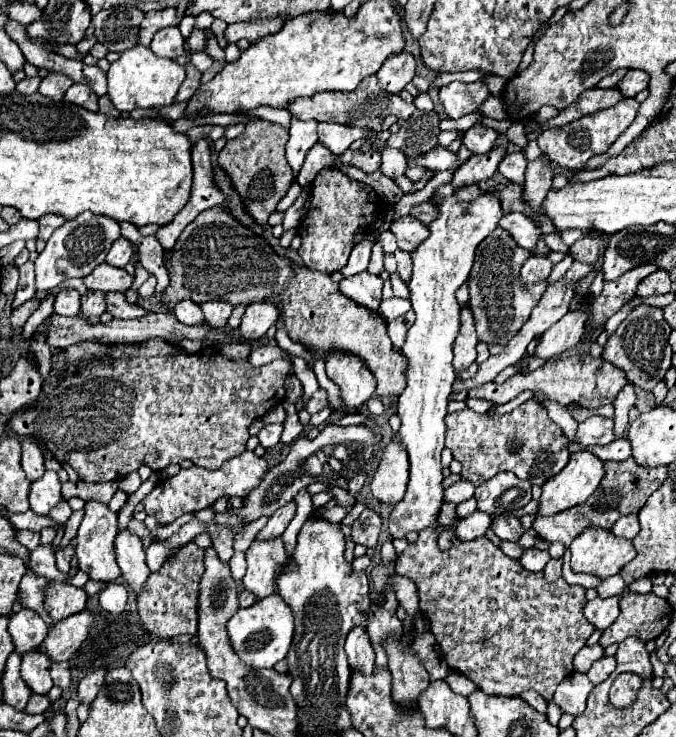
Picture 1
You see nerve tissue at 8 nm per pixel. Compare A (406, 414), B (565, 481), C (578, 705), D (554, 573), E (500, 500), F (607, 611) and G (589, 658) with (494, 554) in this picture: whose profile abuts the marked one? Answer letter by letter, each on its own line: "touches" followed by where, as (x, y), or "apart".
A: touches (426, 527)
B: apart
C: touches (560, 682)
D: touches (549, 581)
E: apart
F: touches (586, 617)
G: touches (574, 656)

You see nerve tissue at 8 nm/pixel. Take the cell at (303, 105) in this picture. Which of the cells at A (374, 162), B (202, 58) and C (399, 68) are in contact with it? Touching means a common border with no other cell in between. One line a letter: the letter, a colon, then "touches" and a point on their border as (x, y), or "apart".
A: apart
B: apart
C: touches (388, 91)

